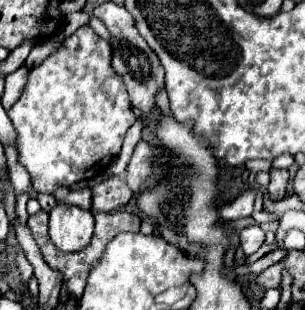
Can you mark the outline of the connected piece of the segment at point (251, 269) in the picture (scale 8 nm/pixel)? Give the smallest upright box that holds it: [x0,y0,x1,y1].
[235,249,286,277]

